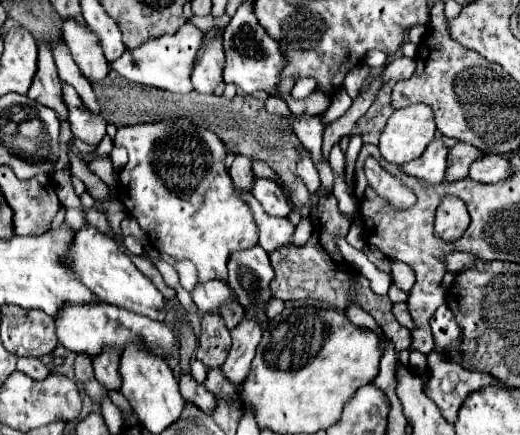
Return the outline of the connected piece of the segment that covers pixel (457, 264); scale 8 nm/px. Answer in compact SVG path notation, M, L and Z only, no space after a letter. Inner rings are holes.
M452 252L446 256L446 270L448 272L458 272L460 268L472 268L476 266L480 258L472 256L472 254L464 254L464 252Z

